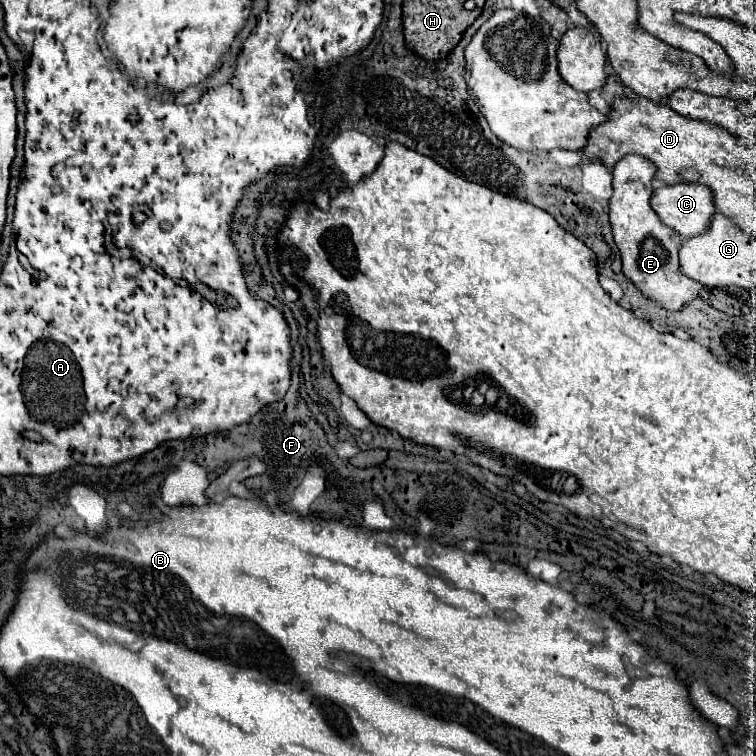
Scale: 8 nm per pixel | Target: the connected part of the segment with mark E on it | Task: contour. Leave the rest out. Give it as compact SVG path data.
M628 154L622 160L618 160L614 166L614 196L610 198L608 214L614 230L614 240L622 254L624 274L642 290L644 296L658 302L666 310L676 312L684 304L694 300L702 286L696 280L690 280L682 274L678 262L682 238L672 228L664 226L656 212L650 208L654 176L656 166L638 154Z

